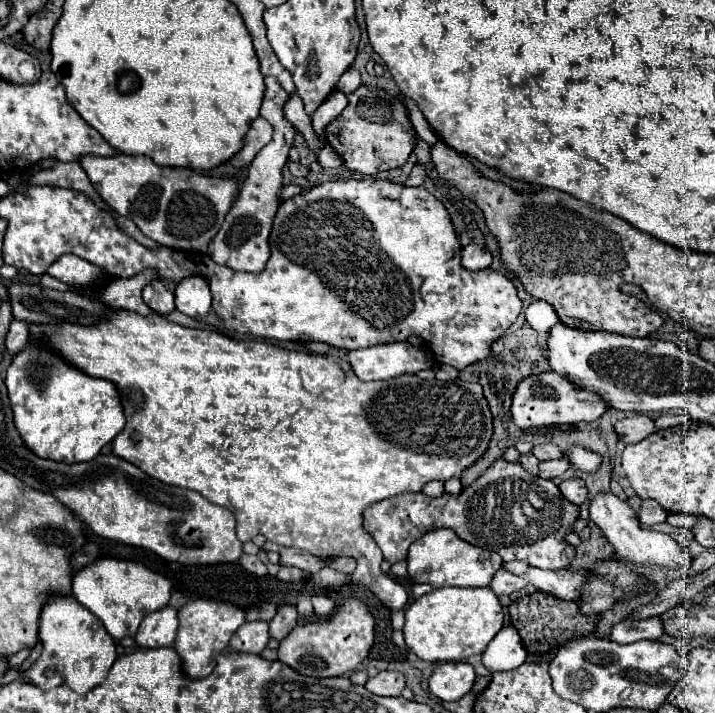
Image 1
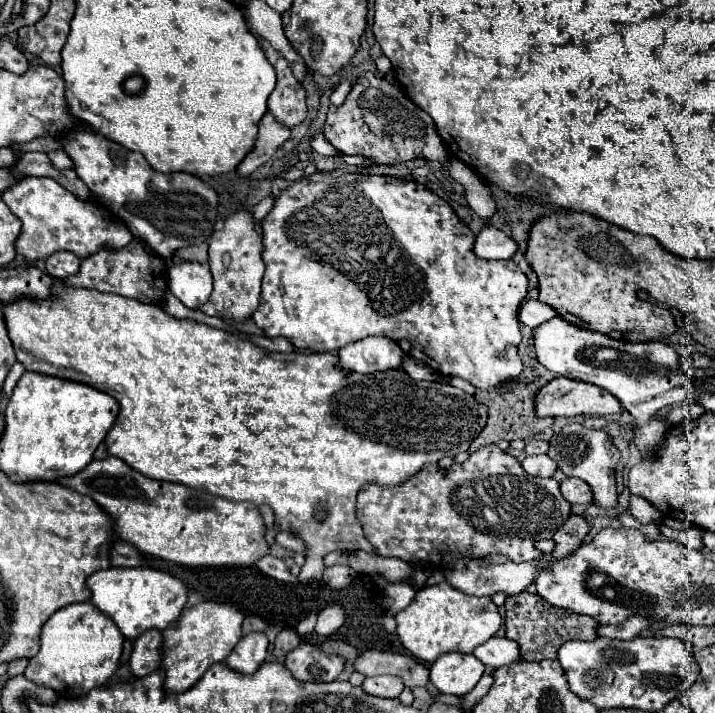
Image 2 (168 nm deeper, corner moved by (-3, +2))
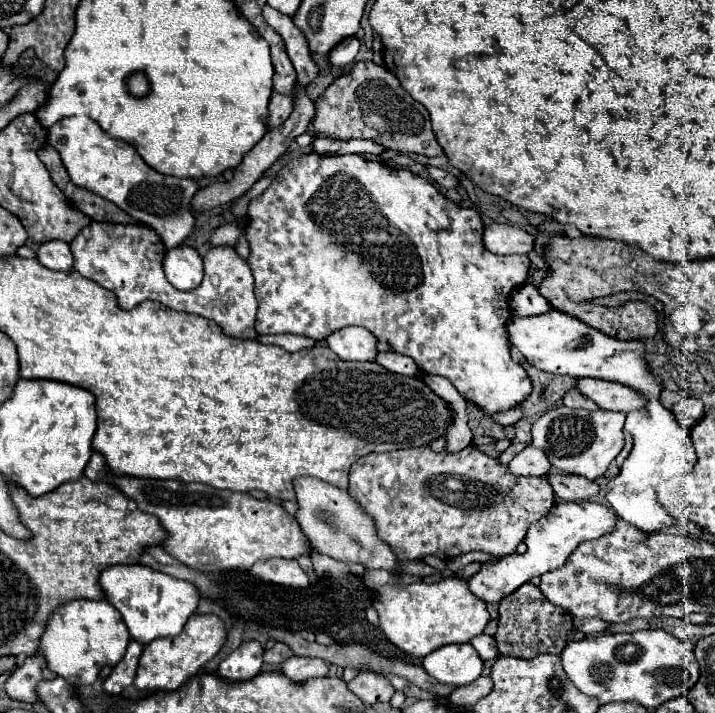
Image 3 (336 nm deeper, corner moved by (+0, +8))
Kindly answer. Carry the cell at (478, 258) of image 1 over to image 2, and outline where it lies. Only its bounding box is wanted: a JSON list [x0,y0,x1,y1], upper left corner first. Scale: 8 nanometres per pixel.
[474,227,516,259]

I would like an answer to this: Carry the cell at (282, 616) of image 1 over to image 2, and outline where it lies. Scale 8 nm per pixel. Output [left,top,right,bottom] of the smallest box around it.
[274,627,300,659]

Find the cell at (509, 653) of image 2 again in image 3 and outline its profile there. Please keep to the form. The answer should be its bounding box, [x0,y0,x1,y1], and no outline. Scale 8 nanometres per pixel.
[471,635,499,661]

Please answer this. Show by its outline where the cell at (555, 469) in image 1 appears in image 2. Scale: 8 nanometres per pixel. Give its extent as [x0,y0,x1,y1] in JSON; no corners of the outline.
[522,455,558,477]

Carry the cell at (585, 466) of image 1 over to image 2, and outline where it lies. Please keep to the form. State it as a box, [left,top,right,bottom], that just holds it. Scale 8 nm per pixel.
[548,423,620,511]

